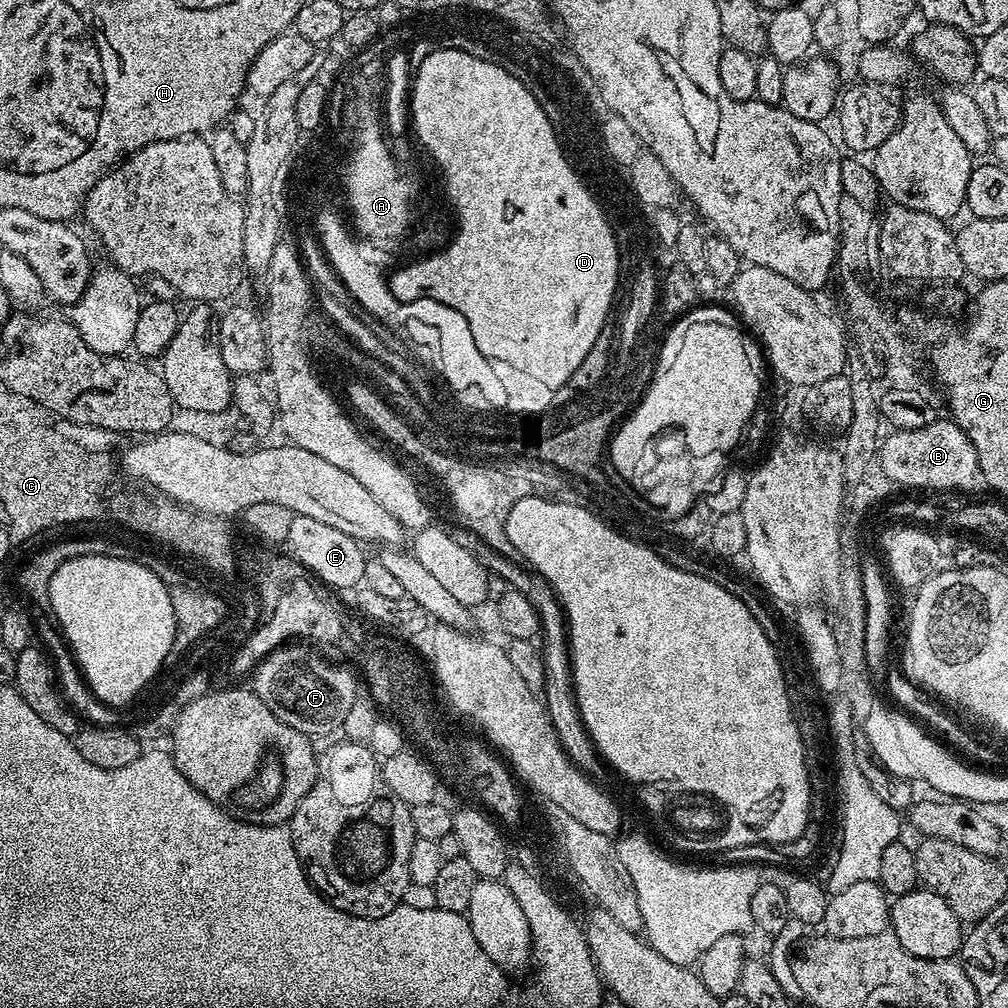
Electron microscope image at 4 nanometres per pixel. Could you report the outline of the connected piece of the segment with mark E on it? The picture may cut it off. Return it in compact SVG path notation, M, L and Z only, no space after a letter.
M295 515L290 523L290 532L286 548L309 573L322 583L335 590L342 588L355 589L364 579L366 570L366 548L359 540L350 538L350 534L342 534L335 526L326 526L326 522L318 522L318 518Z

